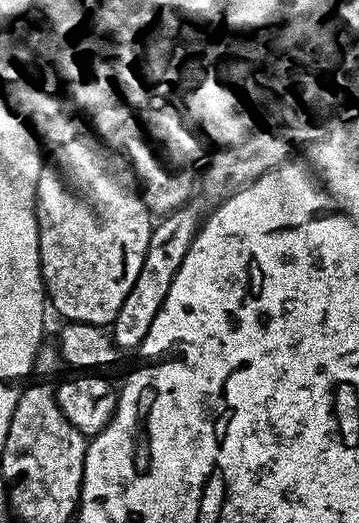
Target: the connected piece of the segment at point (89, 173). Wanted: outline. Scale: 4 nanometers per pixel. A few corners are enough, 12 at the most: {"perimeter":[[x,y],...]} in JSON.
{"perimeter":[[55,146],[36,188],[46,301],[108,327],[154,217],[129,158]]}

